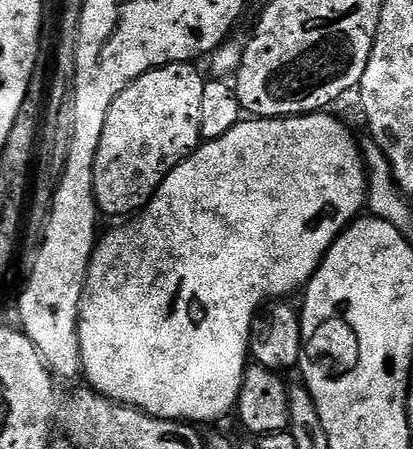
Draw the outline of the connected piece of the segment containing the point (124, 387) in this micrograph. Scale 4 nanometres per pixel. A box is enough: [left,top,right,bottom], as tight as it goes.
[77,112,367,424]

